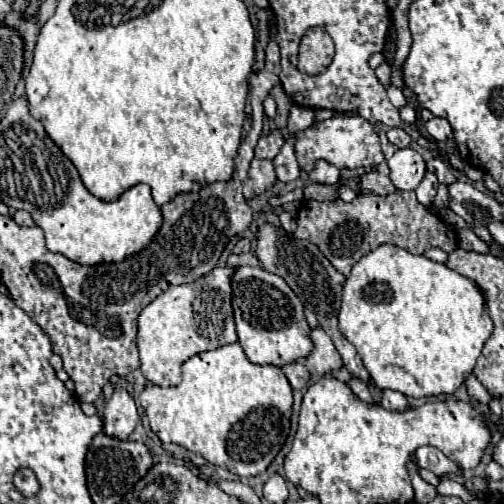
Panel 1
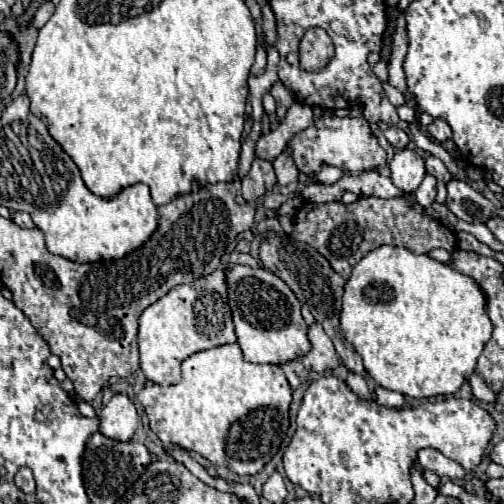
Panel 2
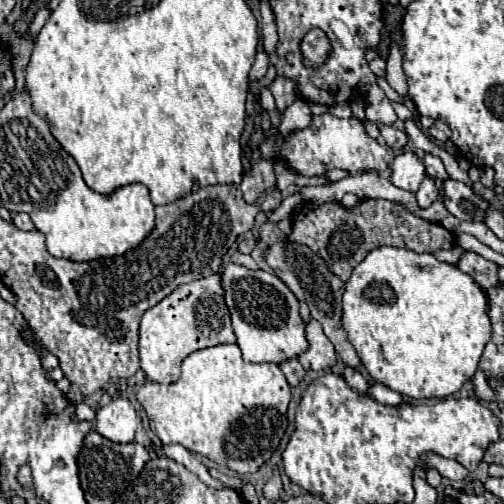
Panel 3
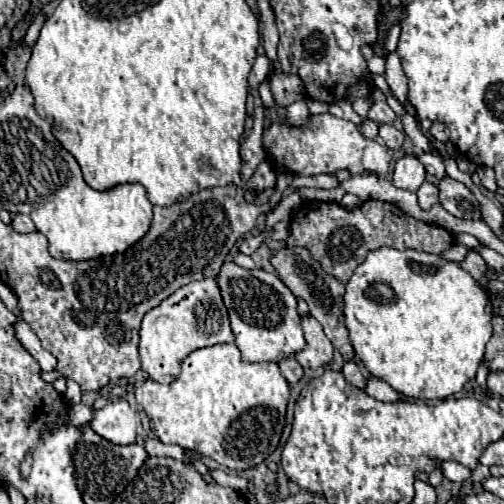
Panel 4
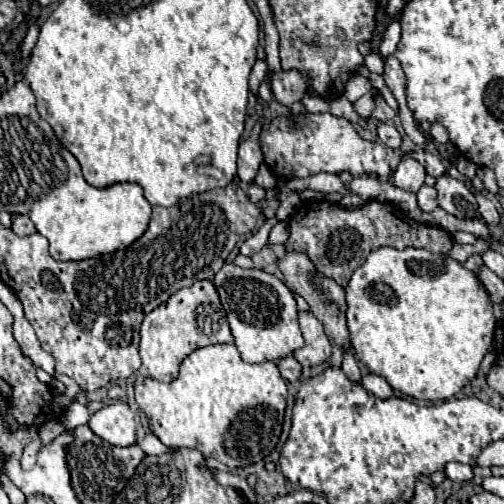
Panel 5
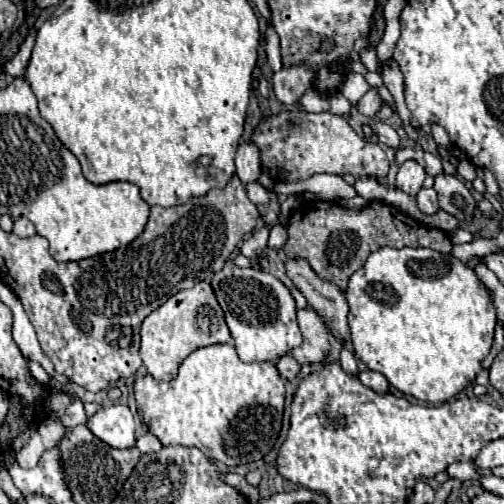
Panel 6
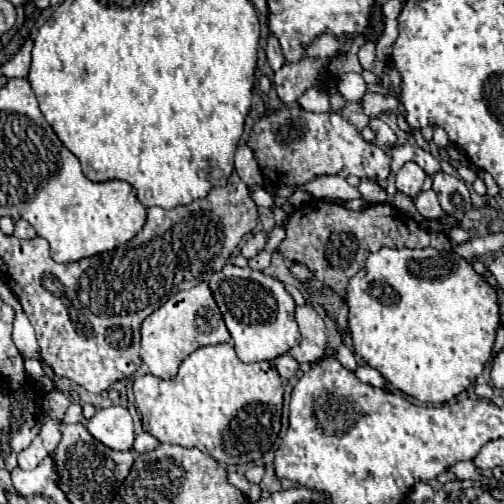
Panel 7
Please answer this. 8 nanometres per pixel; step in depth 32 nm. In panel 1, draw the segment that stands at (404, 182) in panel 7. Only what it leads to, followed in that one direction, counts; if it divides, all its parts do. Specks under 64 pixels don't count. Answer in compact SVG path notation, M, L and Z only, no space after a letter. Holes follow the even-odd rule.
M402 148L394 152L394 156L388 160L390 166L390 180L398 190L414 190L426 172L424 158L412 150L412 148Z

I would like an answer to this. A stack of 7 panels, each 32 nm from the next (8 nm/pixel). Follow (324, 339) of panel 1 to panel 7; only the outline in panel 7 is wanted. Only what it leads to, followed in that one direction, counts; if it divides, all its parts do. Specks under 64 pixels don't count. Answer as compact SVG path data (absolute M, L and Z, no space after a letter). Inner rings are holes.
M310 304L296 306L296 322L300 328L300 342L290 350L290 354L300 364L312 364L326 352L326 324Z

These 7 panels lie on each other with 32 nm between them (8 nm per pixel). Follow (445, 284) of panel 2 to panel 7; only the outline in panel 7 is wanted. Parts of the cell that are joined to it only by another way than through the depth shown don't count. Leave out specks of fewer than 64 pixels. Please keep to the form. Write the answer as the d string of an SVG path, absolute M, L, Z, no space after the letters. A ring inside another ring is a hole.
M380 248L368 256L366 266L350 280L346 304L354 350L394 388L426 404L444 404L476 382L492 358L494 340L500 328L500 302L496 290L468 260L456 256L454 250Z

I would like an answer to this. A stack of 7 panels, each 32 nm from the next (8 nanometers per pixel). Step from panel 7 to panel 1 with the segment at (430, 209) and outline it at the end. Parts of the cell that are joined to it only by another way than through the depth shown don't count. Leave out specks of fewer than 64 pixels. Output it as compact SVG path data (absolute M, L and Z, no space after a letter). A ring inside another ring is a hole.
M426 172L424 180L420 182L420 186L416 188L416 196L418 196L418 202L424 204L424 206L430 206L434 202L434 196L436 196L436 188L438 188L438 180L432 172Z

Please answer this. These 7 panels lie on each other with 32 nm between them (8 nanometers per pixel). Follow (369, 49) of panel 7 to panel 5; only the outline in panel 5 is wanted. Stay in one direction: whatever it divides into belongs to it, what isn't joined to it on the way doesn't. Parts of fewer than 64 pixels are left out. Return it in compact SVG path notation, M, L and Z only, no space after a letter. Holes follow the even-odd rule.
M376 52L366 54L366 56L364 56L364 64L366 64L366 68L368 68L370 72L376 72L376 74L382 74L382 70L384 70L384 60L382 60Z

